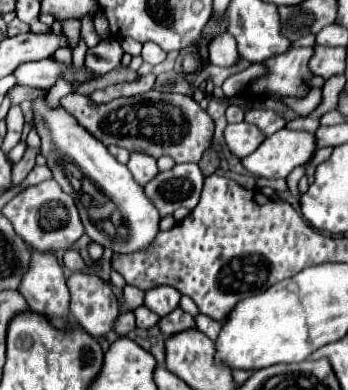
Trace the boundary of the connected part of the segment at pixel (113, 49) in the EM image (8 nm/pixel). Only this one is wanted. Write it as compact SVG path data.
M113 37L103 39L99 45L87 49L85 67L89 71L93 71L95 75L105 75L105 73L109 73L109 71L119 67L121 55L123 55L123 49L117 43L117 39L113 39Z

